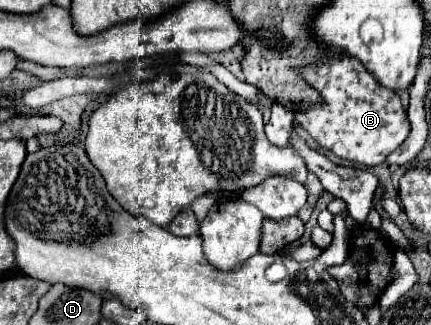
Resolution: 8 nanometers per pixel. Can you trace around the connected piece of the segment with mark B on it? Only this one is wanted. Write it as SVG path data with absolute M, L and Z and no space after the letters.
M341 53L333 59L333 63L307 67L303 77L323 95L325 103L305 113L297 113L295 121L335 155L361 165L381 165L387 155L405 141L411 127L399 95L381 87L365 71L361 61Z

